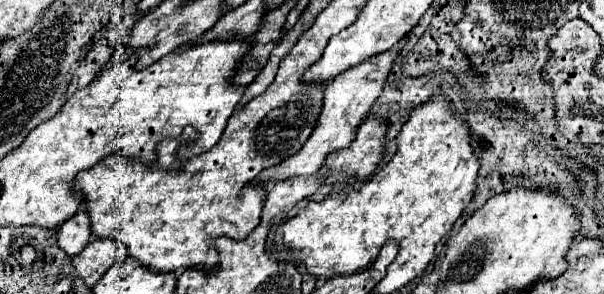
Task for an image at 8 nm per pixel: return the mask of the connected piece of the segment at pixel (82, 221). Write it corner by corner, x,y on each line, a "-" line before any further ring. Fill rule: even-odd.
85,211
75,213
71,221
65,221
57,233
57,247
61,247
67,257
75,257
91,239
89,217

